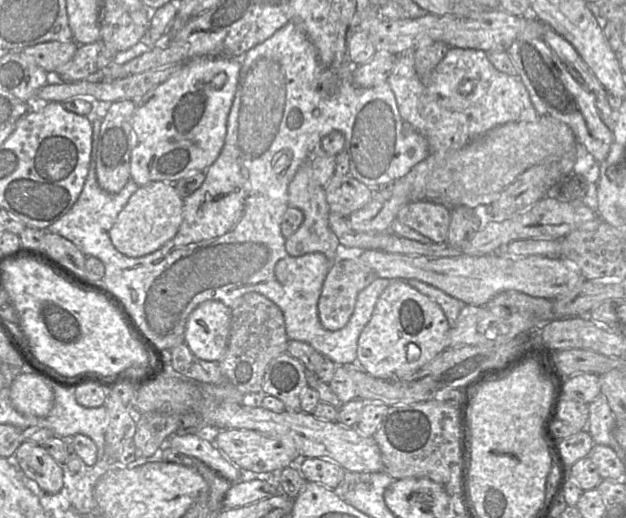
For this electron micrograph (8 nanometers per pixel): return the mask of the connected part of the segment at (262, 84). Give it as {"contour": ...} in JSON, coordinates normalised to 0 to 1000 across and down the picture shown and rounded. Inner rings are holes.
{"contour":[[[460,42],[379,116],[383,125],[380,162],[363,230],[358,282],[343,313],[329,326],[324,355],[292,384],[291,431],[273,463],[227,496],[204,496],[192,488],[182,477],[174,448],[222,359],[208,346],[188,373],[173,373],[158,359],[149,324],[142,326],[121,392],[73,442],[112,463],[137,494],[155,496],[165,506],[168,529],[161,546],[193,577],[232,647],[262,678],[294,660],[299,618],[318,589],[329,581],[351,581],[371,595],[391,568],[411,564],[449,597],[462,656],[494,664],[538,707],[562,703],[570,697],[573,649],[591,620],[604,575],[625,541],[602,535],[573,564],[556,624],[537,639],[519,635],[508,610],[508,579],[534,506],[510,486],[481,494],[458,488],[449,427],[462,400],[460,359],[479,320],[500,295],[514,292],[511,272],[530,253],[545,255],[551,266],[550,292],[558,303],[559,340],[593,365],[610,363],[645,342],[666,315],[681,307],[687,297],[684,272],[642,230],[620,158],[593,170],[575,170],[562,158],[567,124],[550,125],[542,135],[518,127],[500,83],[474,42]],[[446,504],[454,504],[460,521],[455,546],[446,544],[439,529]]]}

